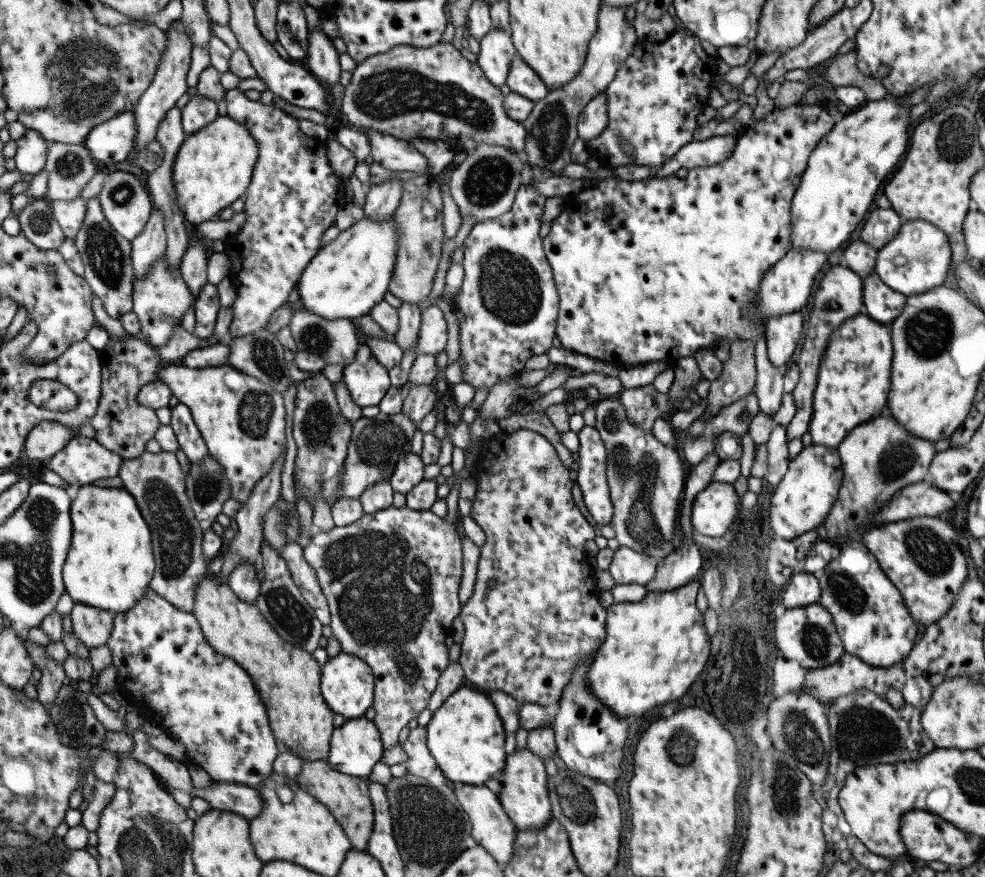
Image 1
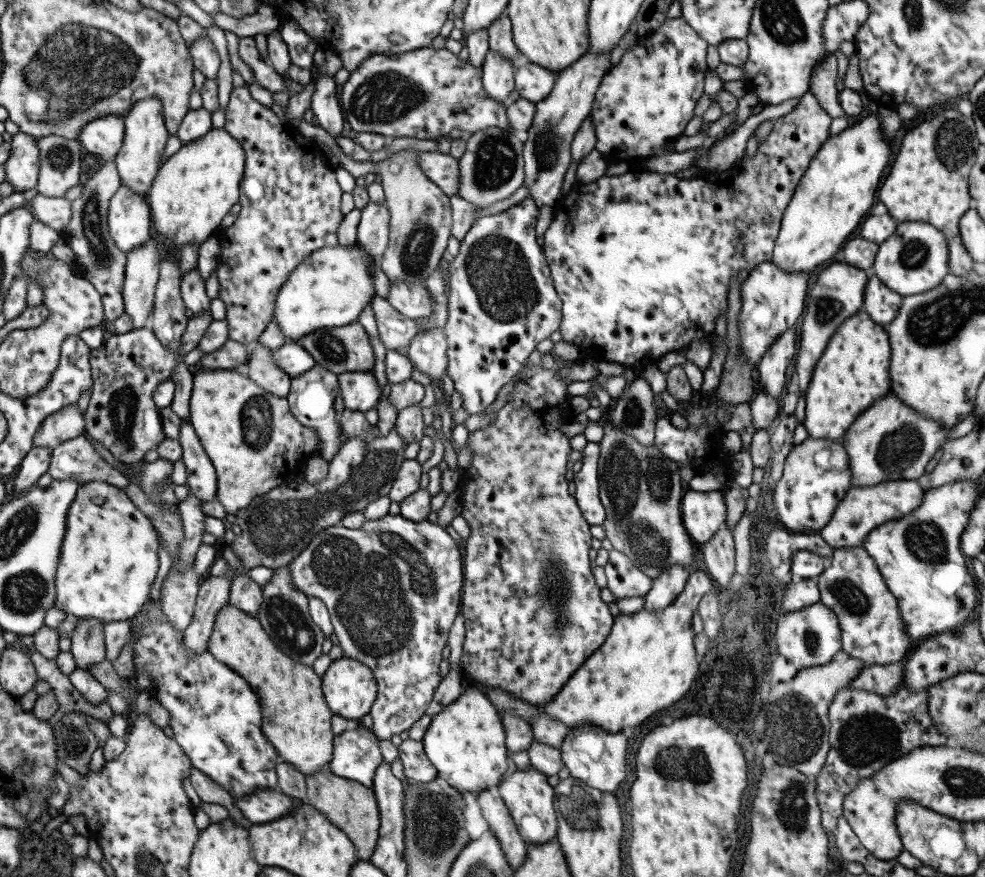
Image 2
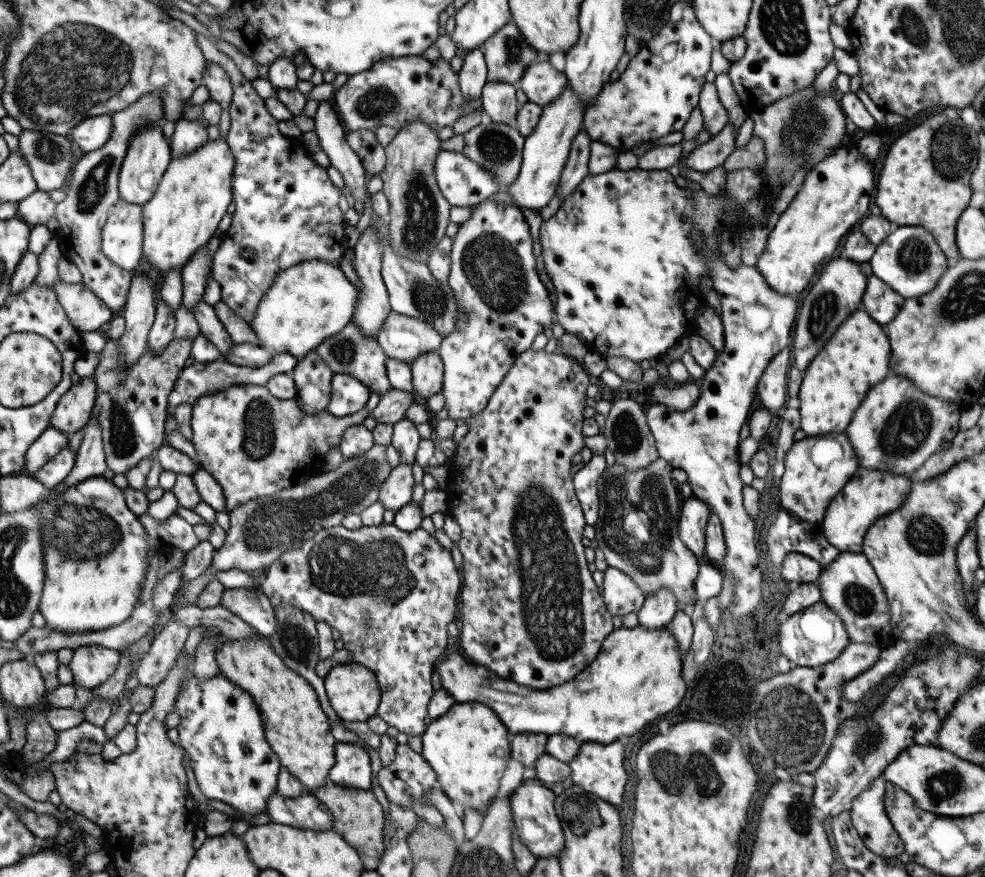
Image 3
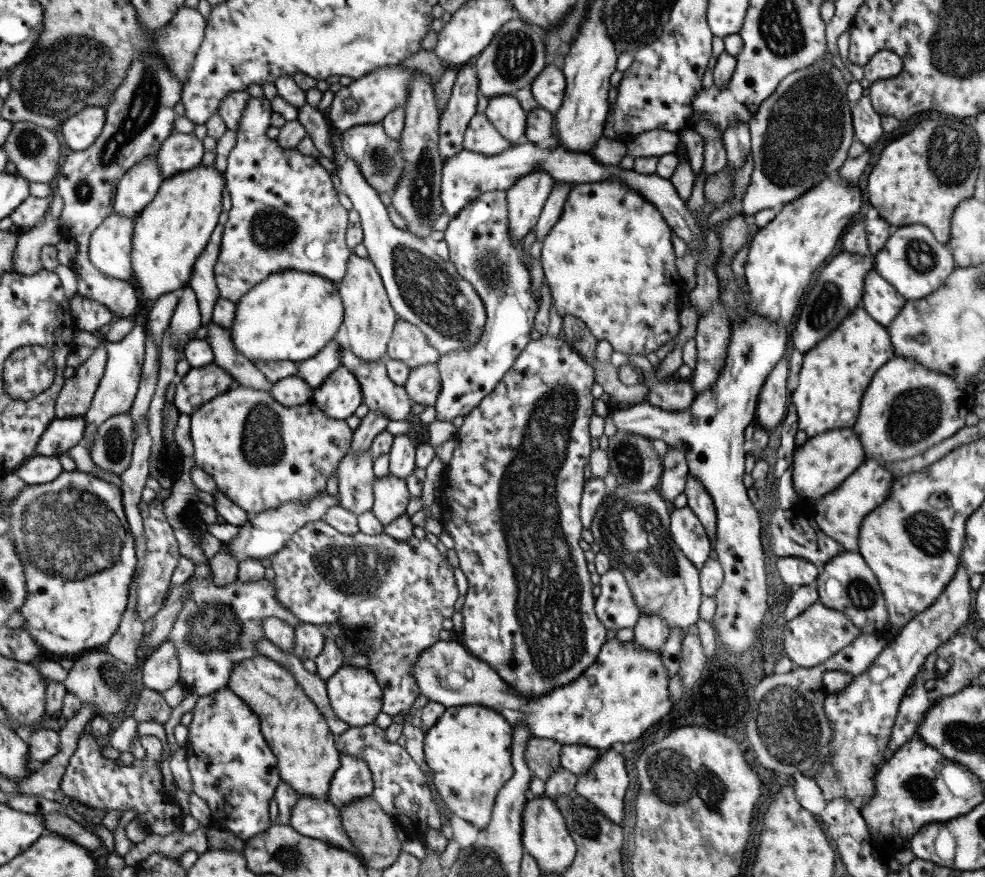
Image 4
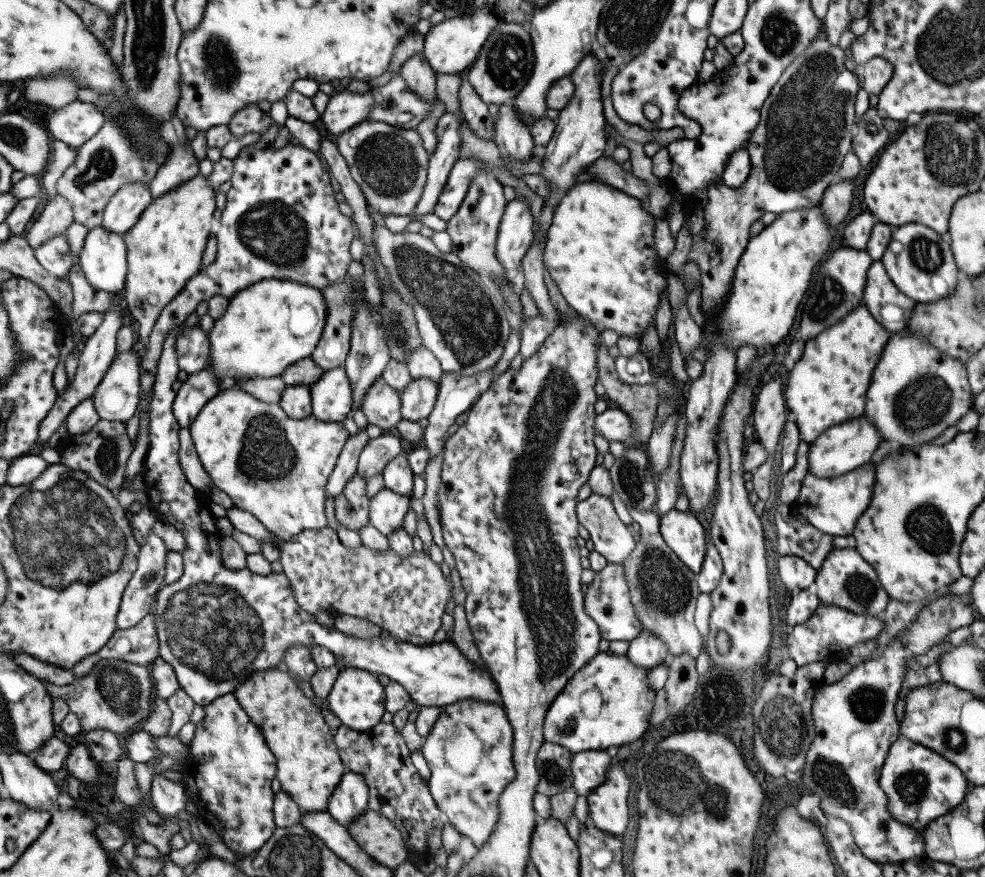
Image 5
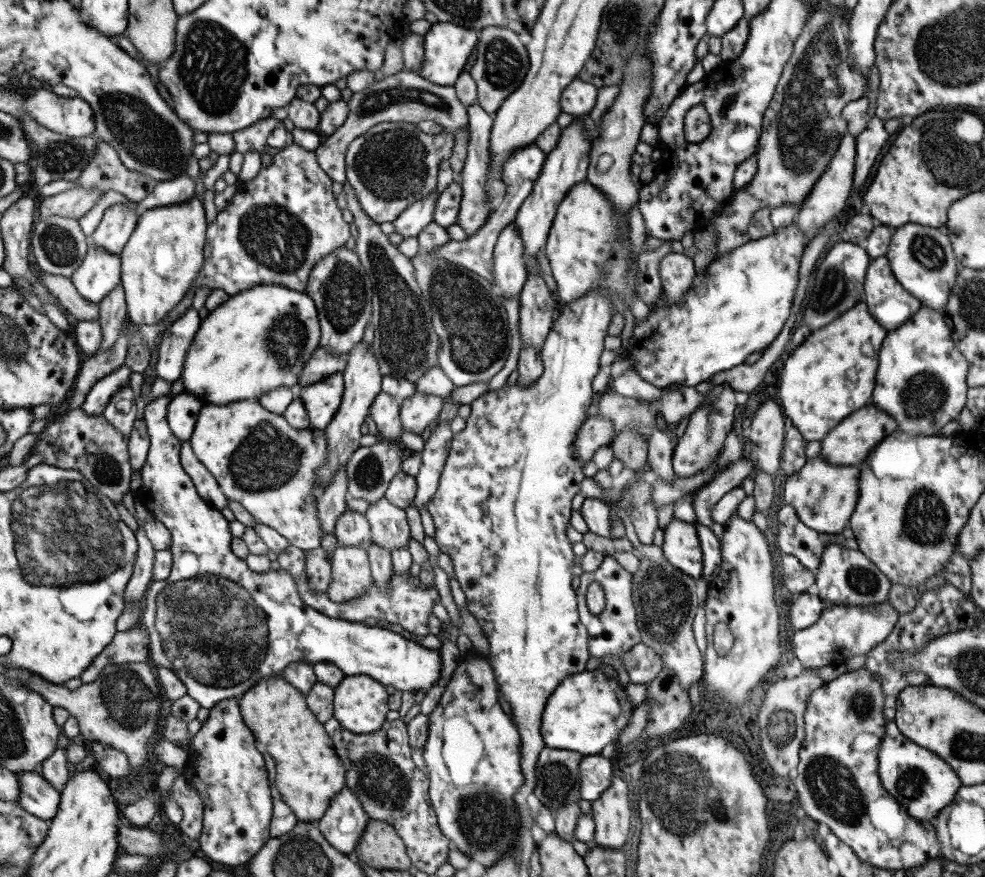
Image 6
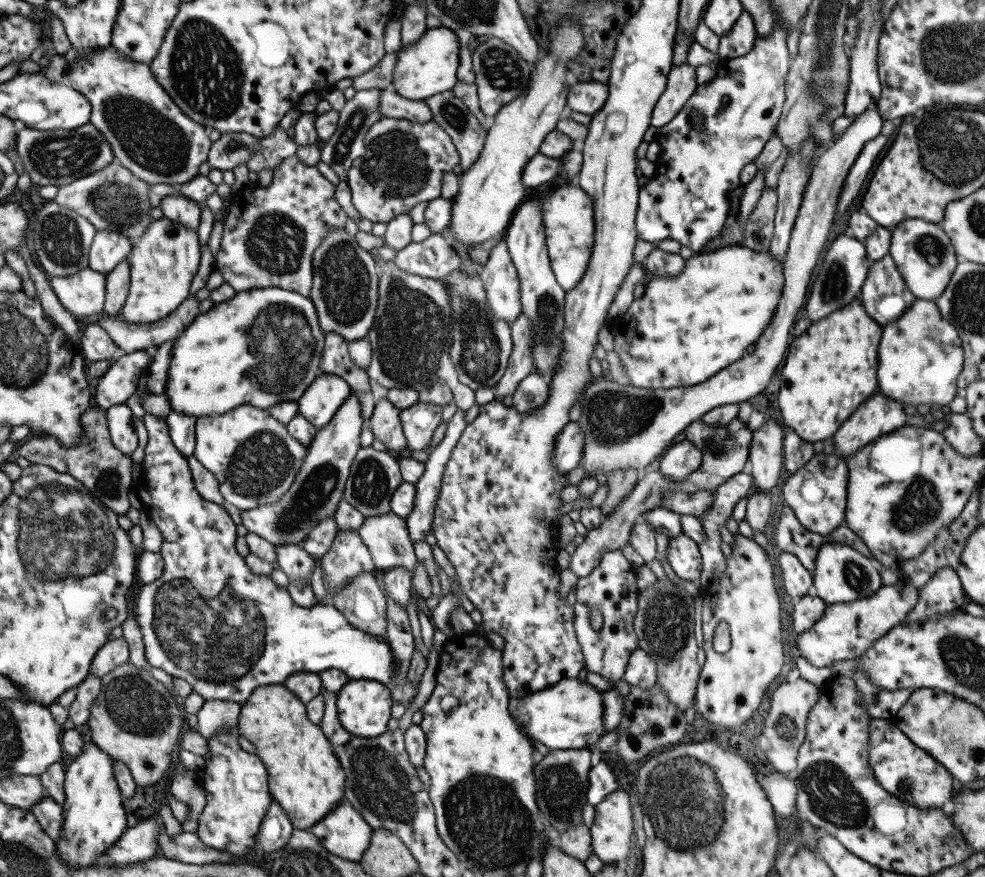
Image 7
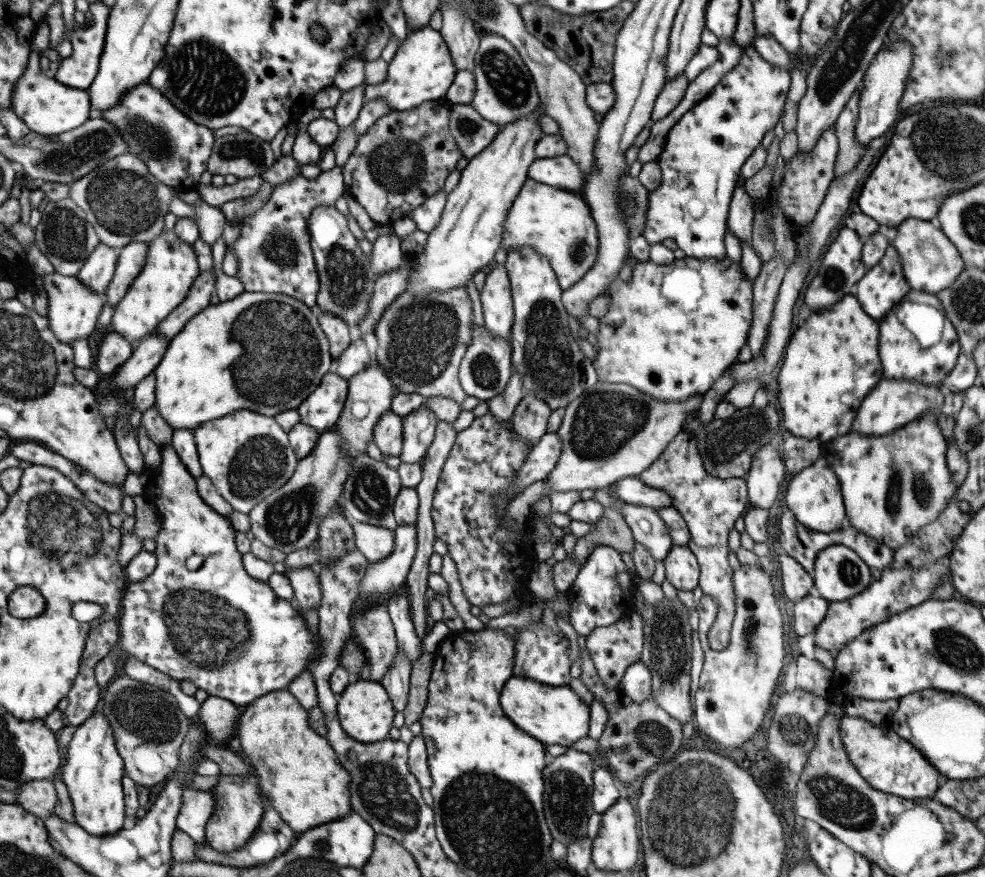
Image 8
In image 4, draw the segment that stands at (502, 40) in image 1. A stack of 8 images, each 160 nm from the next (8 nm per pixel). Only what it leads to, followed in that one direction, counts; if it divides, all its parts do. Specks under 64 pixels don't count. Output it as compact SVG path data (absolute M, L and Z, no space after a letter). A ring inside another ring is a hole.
M501 94L489 98L484 114L493 128L510 142L510 146L524 141L526 114L514 96Z

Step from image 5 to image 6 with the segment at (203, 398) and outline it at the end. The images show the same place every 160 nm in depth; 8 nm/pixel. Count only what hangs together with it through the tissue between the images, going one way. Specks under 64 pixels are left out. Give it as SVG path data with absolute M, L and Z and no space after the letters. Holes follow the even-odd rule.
M187 391L170 398L166 408L166 421L171 432L180 440L189 441L194 422L205 402Z

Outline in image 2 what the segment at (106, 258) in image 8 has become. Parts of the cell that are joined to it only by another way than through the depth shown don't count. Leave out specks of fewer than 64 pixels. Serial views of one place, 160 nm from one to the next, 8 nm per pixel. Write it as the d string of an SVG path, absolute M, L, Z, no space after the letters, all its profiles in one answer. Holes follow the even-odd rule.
M154 97L139 100L133 104L122 120L124 121L123 141L112 163L115 164L120 184L129 188L131 192L145 197L153 177L163 164L161 154L168 138L162 118L162 104Z

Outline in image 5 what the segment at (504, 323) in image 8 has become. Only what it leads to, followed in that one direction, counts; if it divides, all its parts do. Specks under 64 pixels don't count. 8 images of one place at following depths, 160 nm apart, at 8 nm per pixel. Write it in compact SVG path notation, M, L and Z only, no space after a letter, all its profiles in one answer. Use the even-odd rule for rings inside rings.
M515 196L505 203L495 241L495 256L507 275L512 276L522 264L532 241L533 216L528 202Z

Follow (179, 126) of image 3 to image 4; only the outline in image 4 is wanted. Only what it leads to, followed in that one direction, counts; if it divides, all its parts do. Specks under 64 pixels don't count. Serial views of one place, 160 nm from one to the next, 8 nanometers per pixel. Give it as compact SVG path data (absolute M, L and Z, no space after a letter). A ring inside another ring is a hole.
M172 132L160 144L159 152L155 156L155 164L164 179L200 165L203 154L201 141L197 140L193 133Z

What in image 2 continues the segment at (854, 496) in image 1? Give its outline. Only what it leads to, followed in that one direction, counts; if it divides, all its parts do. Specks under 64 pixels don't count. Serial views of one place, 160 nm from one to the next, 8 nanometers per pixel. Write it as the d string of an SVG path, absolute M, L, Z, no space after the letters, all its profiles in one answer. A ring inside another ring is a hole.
M891 394L877 400L841 437L848 456L850 486L873 486L889 480L917 480L925 472L925 464L933 458L946 439L948 428L917 414Z

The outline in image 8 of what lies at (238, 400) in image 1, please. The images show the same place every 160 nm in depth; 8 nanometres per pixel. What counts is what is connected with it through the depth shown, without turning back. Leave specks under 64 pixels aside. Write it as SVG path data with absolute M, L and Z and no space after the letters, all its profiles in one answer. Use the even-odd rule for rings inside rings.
M249 409L233 411L221 418L205 421L192 433L202 474L211 480L232 510L246 515L260 500L287 482L298 461L289 446L287 433L275 422L274 417L263 416Z

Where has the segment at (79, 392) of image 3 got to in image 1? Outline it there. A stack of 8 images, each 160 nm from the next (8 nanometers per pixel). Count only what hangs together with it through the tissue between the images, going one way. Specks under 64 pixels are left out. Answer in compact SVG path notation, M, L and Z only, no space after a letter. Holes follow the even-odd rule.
M54 420L41 421L25 436L23 459L49 458L53 456L75 434L70 428Z

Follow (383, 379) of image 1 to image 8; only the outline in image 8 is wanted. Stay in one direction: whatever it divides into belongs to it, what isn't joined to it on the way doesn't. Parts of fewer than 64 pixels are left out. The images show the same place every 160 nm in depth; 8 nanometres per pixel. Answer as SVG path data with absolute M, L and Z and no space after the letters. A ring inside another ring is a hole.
M326 373L319 384L299 403L296 411L298 417L303 424L315 429L318 434L322 433L326 428L336 424L336 420L340 418L340 414L346 399L348 389L347 379L337 376L337 374Z

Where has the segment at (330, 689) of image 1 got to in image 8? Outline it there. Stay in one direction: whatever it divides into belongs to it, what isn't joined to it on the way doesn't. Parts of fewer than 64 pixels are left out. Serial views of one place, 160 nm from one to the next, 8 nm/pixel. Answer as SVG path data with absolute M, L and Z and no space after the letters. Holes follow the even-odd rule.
M366 677L348 683L343 692L337 695L336 717L340 727L356 741L370 743L387 739L393 715L394 710L385 689Z

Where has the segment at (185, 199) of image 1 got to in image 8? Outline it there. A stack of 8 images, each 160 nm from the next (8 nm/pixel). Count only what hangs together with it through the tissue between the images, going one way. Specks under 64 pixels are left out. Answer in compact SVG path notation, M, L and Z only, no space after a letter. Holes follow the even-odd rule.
M161 230L159 236L146 242L145 262L127 289L126 295L113 308L110 329L132 344L153 334L152 330L185 298L200 272L192 245L175 236L174 230Z

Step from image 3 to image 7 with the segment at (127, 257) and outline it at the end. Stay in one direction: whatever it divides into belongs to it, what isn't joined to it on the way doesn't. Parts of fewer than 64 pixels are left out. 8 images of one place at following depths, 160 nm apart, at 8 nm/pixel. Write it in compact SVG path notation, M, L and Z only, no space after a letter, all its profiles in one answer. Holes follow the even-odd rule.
M85 267L69 276L50 276L49 285L63 308L74 318L101 313L106 274Z

